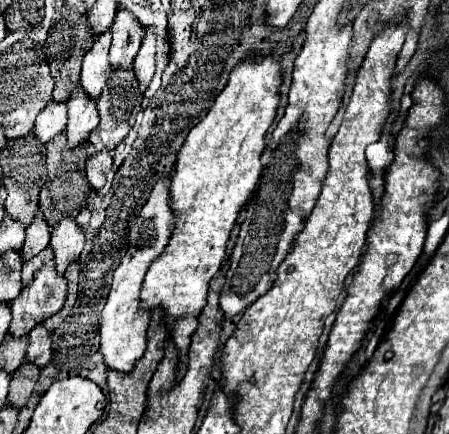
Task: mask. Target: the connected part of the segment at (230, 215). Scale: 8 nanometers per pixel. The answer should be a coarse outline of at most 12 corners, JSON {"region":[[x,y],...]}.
{"region":[[247,52],[177,154],[141,308],[189,338],[277,114],[281,56]]}

